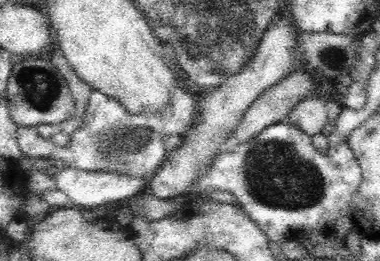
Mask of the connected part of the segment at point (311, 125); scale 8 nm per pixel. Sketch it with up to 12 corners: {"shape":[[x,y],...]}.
{"shape":[[318,95],[296,105],[285,121],[309,136],[329,122]]}

